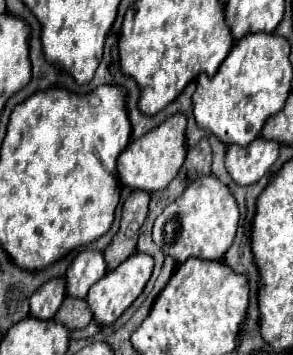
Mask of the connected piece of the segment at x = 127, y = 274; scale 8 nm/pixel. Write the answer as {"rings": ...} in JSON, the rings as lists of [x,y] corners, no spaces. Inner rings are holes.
{"rings":[[[134,253],[124,263],[120,263],[116,269],[108,271],[98,283],[94,283],[88,291],[88,297],[86,297],[88,307],[94,313],[94,321],[98,321],[100,325],[112,325],[134,303],[134,299],[142,293],[146,281],[152,275],[152,267],[154,267],[154,259],[150,255]]]}

